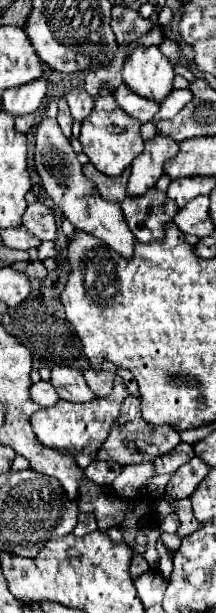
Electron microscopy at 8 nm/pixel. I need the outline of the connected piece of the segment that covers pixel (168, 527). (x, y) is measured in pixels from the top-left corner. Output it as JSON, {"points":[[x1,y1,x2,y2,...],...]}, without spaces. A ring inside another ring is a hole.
{"points":[[172,512,167,515,159,525,160,533,175,533,179,528,180,522,178,516]]}

